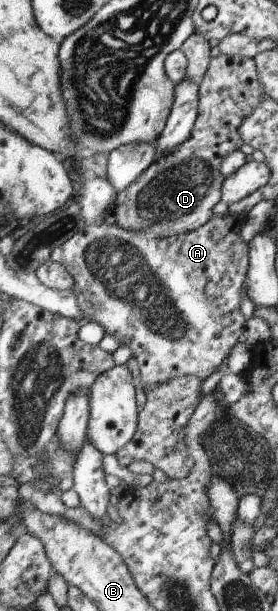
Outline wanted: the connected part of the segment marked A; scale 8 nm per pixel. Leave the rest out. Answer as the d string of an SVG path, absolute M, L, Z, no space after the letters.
M215 213L213 218L206 223L205 226L200 227L196 231L189 231L188 233L181 233L180 235L173 235L165 238L158 238L143 231L134 231L117 226L113 220L104 221L100 225L85 225L85 228L78 231L61 243L58 248L54 250L53 260L62 263L66 271L73 276L74 287L73 292L76 294L78 305L82 309L82 315L89 321L95 321L110 335L113 335L120 345L127 345L133 357L136 358L140 369L140 385L142 389L150 389L158 383L169 382L174 377L184 377L184 375L196 375L200 379L205 380L209 378L214 371L220 369L222 361L228 357L230 350L234 347L234 343L238 341L238 337L244 331L244 315L240 313L240 289L244 283L244 275L248 269L248 246L249 243L244 243L240 237L240 227L242 227L242 219L238 221L238 217L230 215L229 213Z

